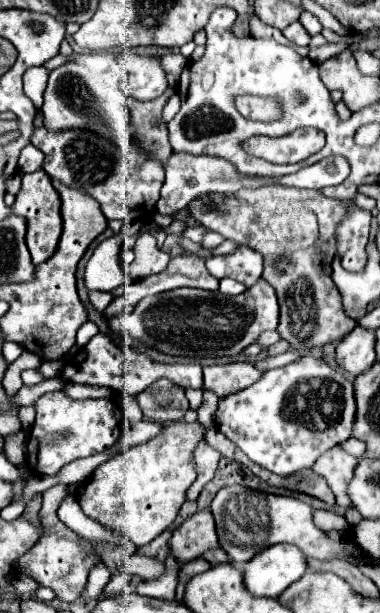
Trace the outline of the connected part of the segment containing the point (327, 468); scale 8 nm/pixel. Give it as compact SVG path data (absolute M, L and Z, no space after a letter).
M338 446L330 448L326 454L322 454L312 470L320 476L324 476L336 496L336 506L338 508L352 508L352 500L348 500L348 484L352 480L352 472L358 464L358 458L350 456L348 452L340 450Z

